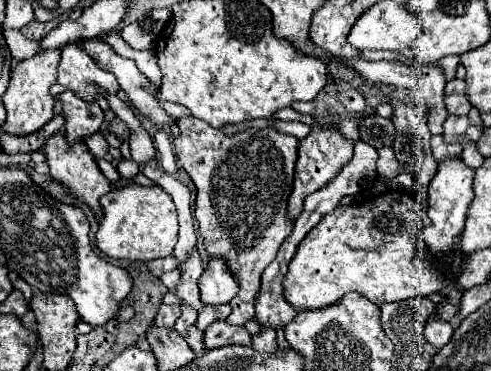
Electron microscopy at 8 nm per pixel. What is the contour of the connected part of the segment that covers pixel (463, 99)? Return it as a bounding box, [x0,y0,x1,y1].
[444,93,470,115]

